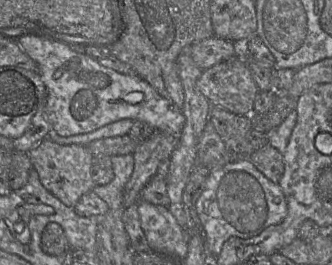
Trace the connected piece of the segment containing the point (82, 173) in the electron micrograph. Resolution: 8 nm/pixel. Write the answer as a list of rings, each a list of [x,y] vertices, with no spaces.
[[[46,138],[29,151],[29,157],[43,186],[68,207],[74,208],[79,199],[88,192],[93,191],[96,185],[92,177],[92,166],[95,162],[95,156],[87,145],[62,145]]]

